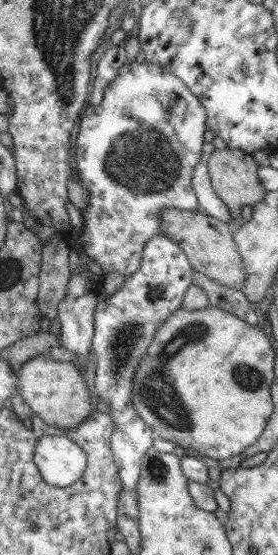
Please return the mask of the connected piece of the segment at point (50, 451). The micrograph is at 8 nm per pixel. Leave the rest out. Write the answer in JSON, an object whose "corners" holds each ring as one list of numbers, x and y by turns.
{"corners":[[65,435,39,438,32,460,43,481,53,486,69,487,86,476,85,452]]}

